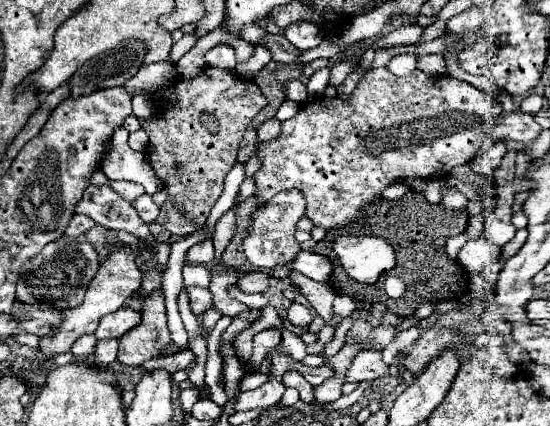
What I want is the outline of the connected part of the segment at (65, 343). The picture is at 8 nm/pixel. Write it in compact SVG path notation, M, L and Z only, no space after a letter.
M123 247L111 251L111 255L105 257L105 261L101 263L99 271L95 273L95 277L91 279L91 283L89 283L89 287L87 287L87 293L85 293L83 303L77 305L77 307L73 307L73 309L67 309L67 311L65 311L65 319L61 321L61 325L59 325L57 329L53 329L53 333L41 337L39 349L43 351L45 361L47 361L47 359L53 359L53 357L59 355L59 353L67 353L67 351L73 347L73 343L75 343L81 335L91 335L91 333L95 333L97 321L99 321L103 315L113 313L113 311L117 311L123 303L127 303L127 299L131 297L131 293L139 289L141 277L143 277L141 271L137 269L137 265L133 263L133 259L135 259L135 257L133 257L133 251L123 251Z

